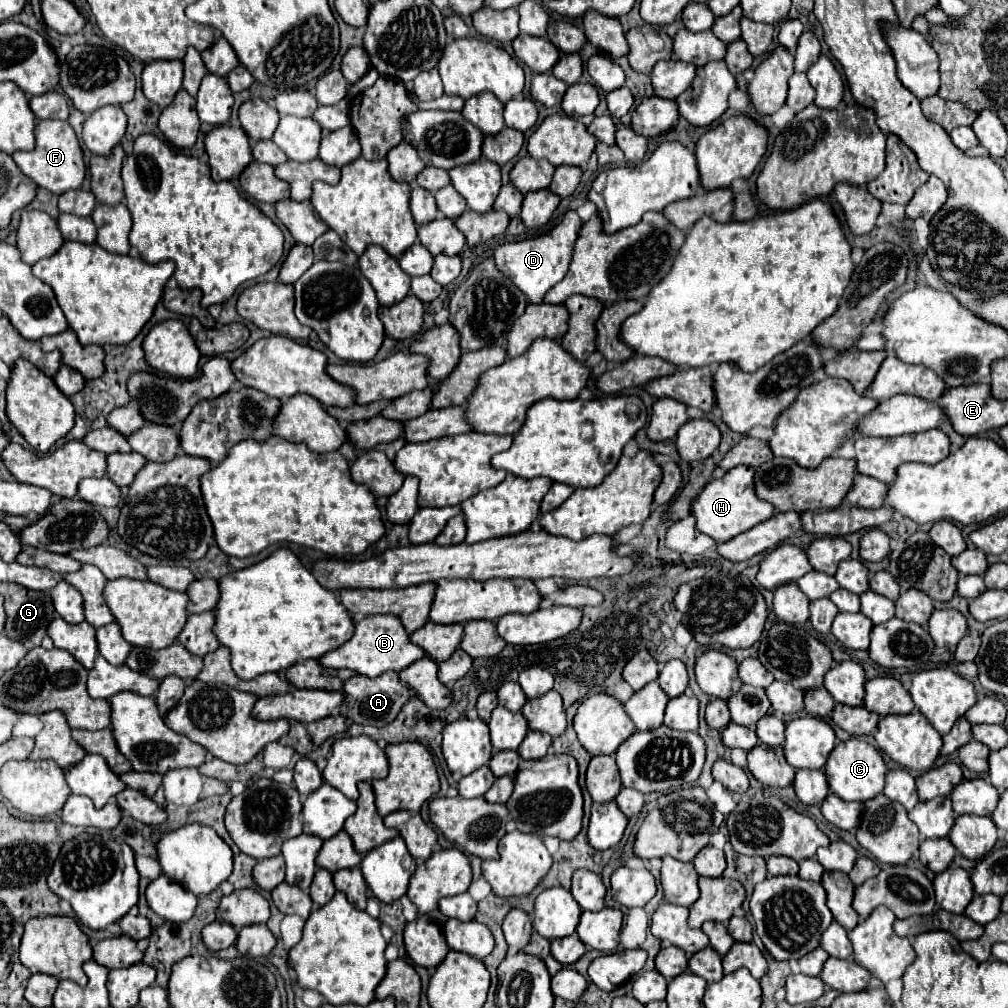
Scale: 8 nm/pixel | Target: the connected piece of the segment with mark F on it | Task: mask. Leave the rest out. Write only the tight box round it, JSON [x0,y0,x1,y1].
[13,120,85,194]

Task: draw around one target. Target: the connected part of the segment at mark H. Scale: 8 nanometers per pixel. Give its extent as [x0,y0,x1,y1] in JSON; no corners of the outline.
[691,466,775,542]

